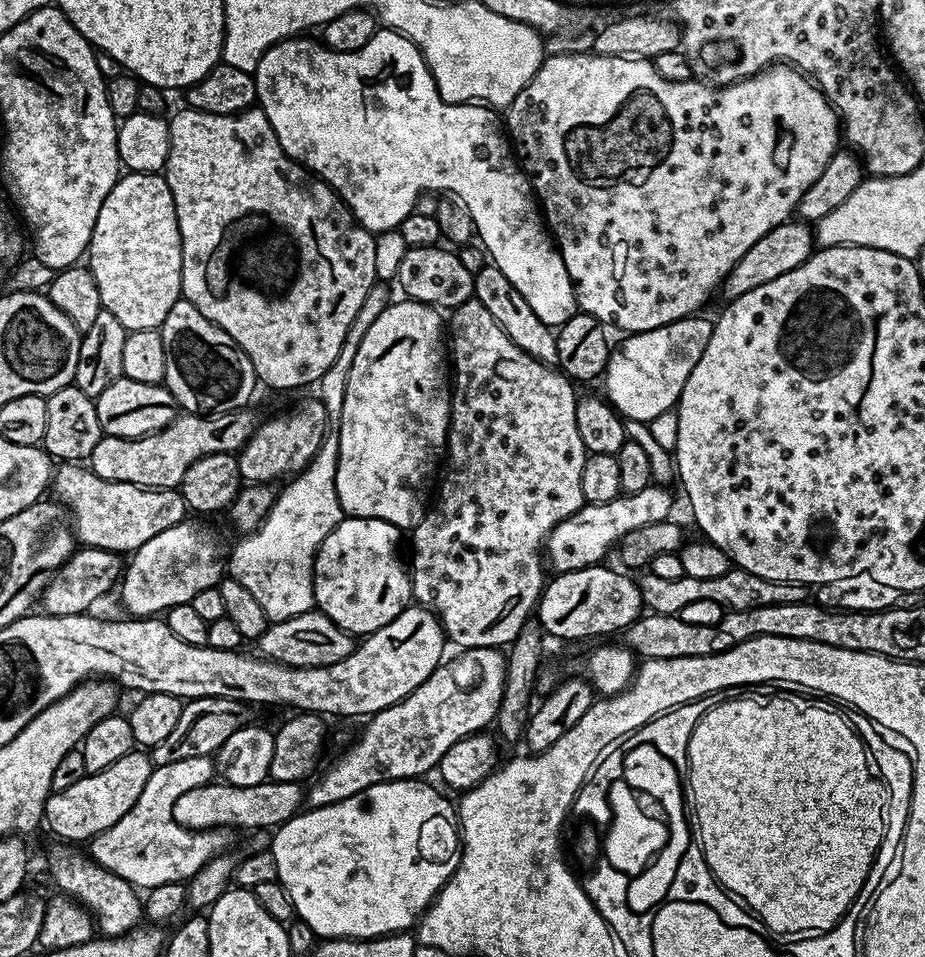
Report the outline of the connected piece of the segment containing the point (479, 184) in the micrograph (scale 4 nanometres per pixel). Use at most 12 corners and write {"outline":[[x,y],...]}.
{"outline":[[385,31],[258,62],[282,150],[373,234],[466,202],[549,326],[566,262],[505,129]]}

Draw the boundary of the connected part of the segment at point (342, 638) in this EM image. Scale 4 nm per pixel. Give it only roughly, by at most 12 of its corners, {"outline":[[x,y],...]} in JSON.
{"outline":[[325,612],[269,623],[259,655],[295,668],[334,666],[357,641]]}

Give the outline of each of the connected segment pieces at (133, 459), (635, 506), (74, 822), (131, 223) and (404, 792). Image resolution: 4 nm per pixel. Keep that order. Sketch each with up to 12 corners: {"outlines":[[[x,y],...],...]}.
{"outlines":[[[247,407],[180,414],[133,440],[101,435],[98,478],[179,489],[198,458],[246,446]],[[638,494],[585,504],[546,541],[553,573],[601,563],[626,534],[662,522],[672,496]],[[134,750],[52,792],[43,823],[64,842],[115,829],[152,780]],[[121,175],[88,243],[101,309],[158,330],[182,299],[163,175]],[[424,778],[291,816],[275,879],[324,940],[417,927],[460,865]]]}

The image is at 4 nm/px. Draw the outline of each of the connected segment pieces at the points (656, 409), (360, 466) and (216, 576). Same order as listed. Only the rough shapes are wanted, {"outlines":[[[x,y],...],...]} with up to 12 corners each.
{"outlines":[[[697,314],[625,335],[602,383],[624,420],[680,403],[706,350]],[[400,298],[356,344],[345,517],[411,530],[448,447],[441,313]],[[208,524],[142,542],[118,593],[132,618],[190,604],[226,576]]]}

